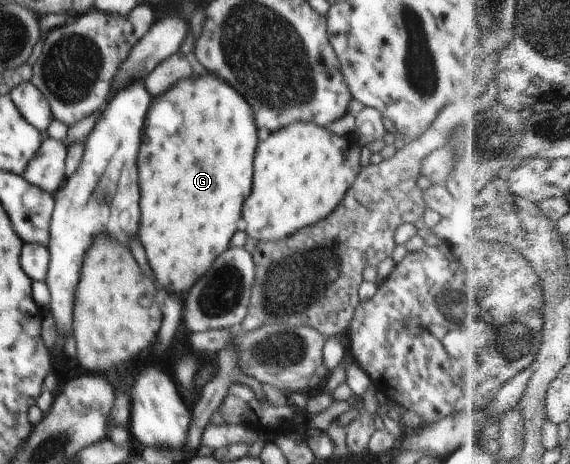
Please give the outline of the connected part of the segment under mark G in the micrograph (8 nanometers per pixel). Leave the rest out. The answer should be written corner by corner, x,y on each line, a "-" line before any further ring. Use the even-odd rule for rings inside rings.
206,73
202,77
190,77
190,79
180,79
170,93
166,91
160,97
152,99
148,117
146,117
146,129
142,133
142,145
140,145
140,153
138,153
138,171
140,171
140,211
142,211
142,221
140,221
140,241
146,249
146,257
150,263
150,269
154,273
154,277
158,279
158,283
164,285
164,289
168,289
172,295
184,295
187,291
200,279
208,273
210,265
214,263
214,259
228,247
230,237
236,233
238,229
238,221
240,221
240,211
242,205
246,201
246,197
250,195
250,187
252,187
252,157
256,151
256,143
258,143
258,131
256,131
256,123
254,123
254,111
252,107
246,103
246,99
230,85
226,85
226,81

